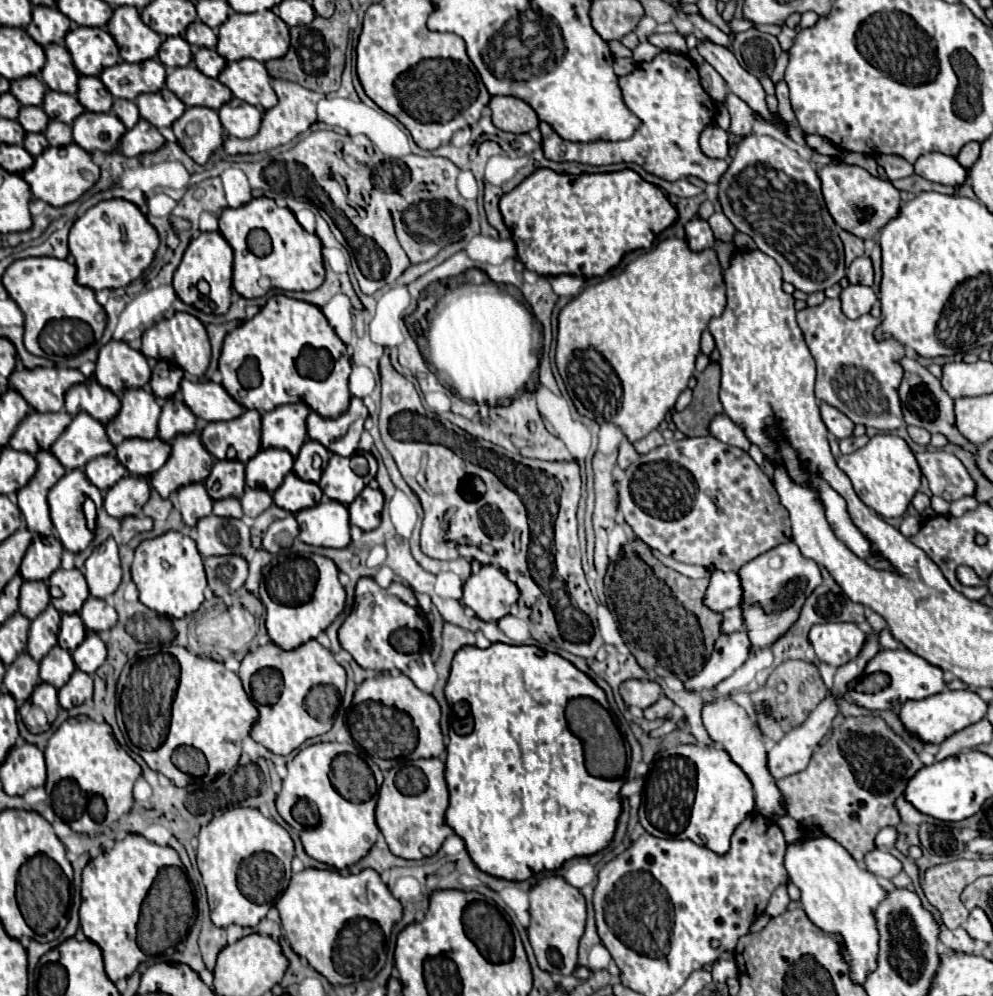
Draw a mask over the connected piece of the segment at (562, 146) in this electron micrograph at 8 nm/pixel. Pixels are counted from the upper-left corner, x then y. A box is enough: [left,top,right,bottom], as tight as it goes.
[541,52,727,184]

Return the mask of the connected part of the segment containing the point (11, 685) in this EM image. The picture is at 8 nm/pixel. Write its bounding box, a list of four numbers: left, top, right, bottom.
[3,654,39,706]

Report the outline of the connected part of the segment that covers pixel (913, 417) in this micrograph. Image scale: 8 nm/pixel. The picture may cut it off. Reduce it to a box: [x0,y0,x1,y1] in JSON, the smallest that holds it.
[899,356,973,452]

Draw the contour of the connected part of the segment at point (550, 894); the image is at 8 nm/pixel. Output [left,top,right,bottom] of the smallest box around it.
[527,876,587,976]

